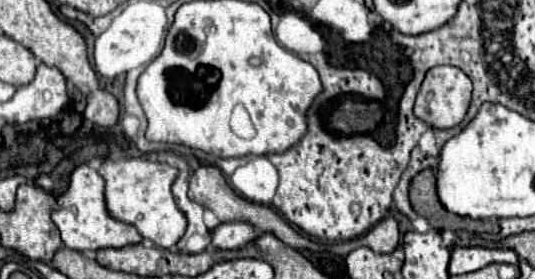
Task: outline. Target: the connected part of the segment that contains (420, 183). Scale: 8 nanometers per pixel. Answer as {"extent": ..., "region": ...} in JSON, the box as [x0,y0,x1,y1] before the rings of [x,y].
{"extent":[409,168,499,232],"region":[[[431,168],[419,172],[415,180],[411,180],[409,188],[409,198],[413,210],[423,216],[435,230],[445,232],[445,230],[471,230],[471,232],[499,232],[497,220],[471,220],[463,216],[455,216],[443,208],[443,204],[437,198],[435,190],[435,174]]]}

